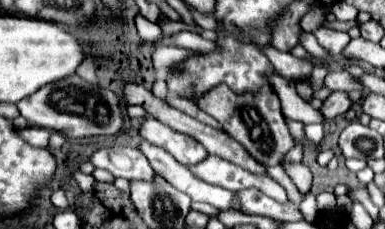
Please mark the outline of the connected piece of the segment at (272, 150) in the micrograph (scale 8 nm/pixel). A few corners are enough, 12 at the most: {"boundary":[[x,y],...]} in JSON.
{"boundary":[[215,88],[197,106],[263,166],[295,146],[273,88]]}

